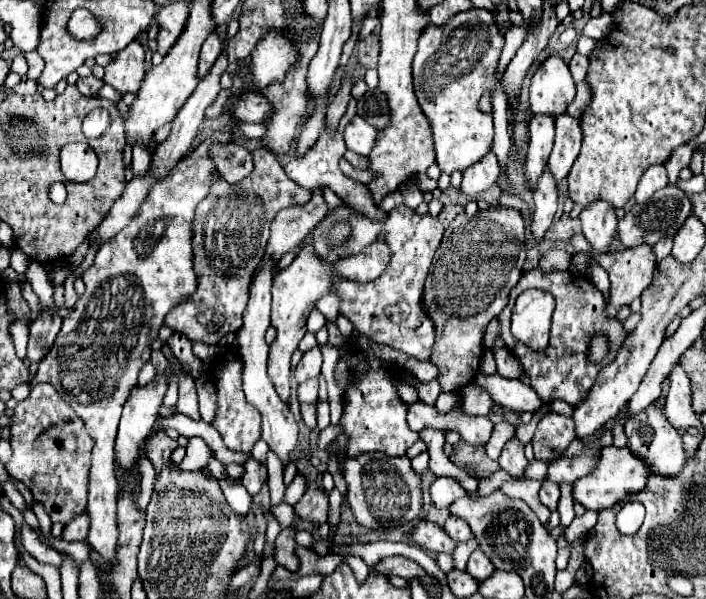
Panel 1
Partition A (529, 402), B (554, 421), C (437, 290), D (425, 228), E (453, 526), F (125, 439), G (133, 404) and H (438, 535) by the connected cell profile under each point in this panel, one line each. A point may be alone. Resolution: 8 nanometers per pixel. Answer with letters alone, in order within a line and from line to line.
A
B
C
D
E
F G
H

